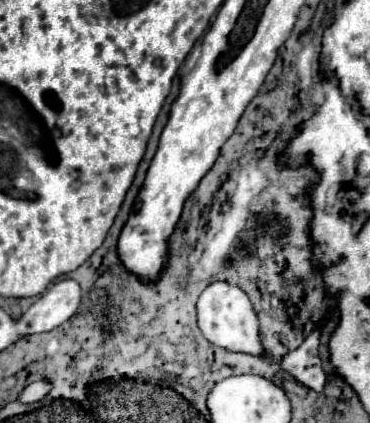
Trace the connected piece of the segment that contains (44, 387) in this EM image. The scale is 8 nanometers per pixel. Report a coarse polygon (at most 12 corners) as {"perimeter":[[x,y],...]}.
{"perimeter":[[47,381],[31,383],[23,389],[21,401],[35,403],[41,401],[51,383]]}

